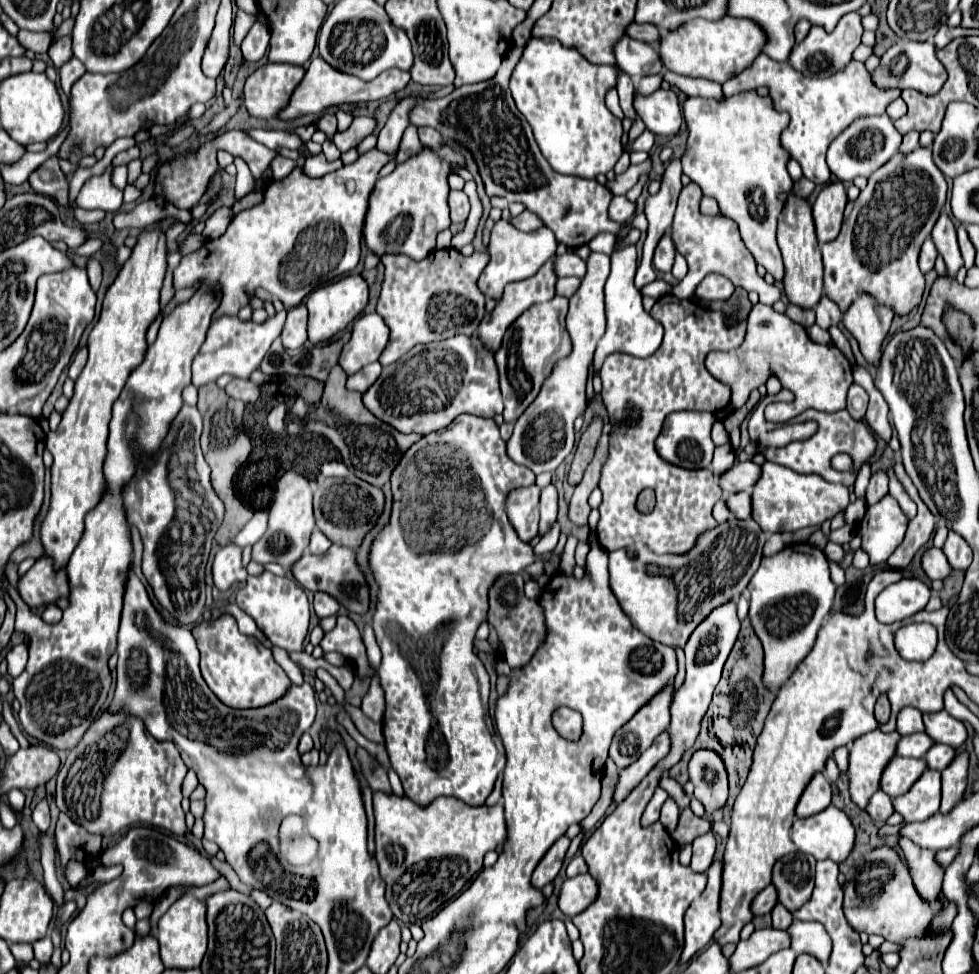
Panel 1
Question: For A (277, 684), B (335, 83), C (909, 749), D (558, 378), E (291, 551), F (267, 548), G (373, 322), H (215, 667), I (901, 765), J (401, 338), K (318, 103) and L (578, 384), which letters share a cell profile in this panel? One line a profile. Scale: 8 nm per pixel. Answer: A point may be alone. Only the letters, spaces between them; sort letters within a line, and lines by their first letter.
A H
B K
C
D L
E F
G
I
J

